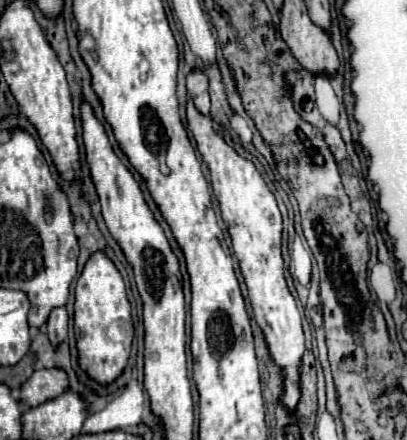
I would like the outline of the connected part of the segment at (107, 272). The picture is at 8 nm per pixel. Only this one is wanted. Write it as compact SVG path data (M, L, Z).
M96 252L86 262L74 292L76 292L74 334L78 348L78 364L92 380L96 380L102 386L108 386L118 376L122 376L128 364L132 338L134 338L130 302L126 298L124 280L116 270L116 266L108 260L108 256Z

